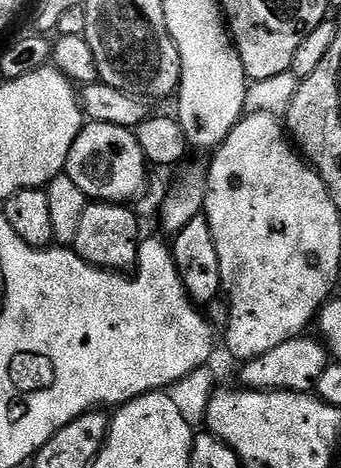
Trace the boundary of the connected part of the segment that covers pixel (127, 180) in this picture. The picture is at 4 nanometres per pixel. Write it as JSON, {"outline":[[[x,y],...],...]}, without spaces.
{"outline":[[[85,122],[68,154],[66,174],[89,200],[127,204],[144,187],[150,164],[138,145],[135,130],[118,125]]]}

